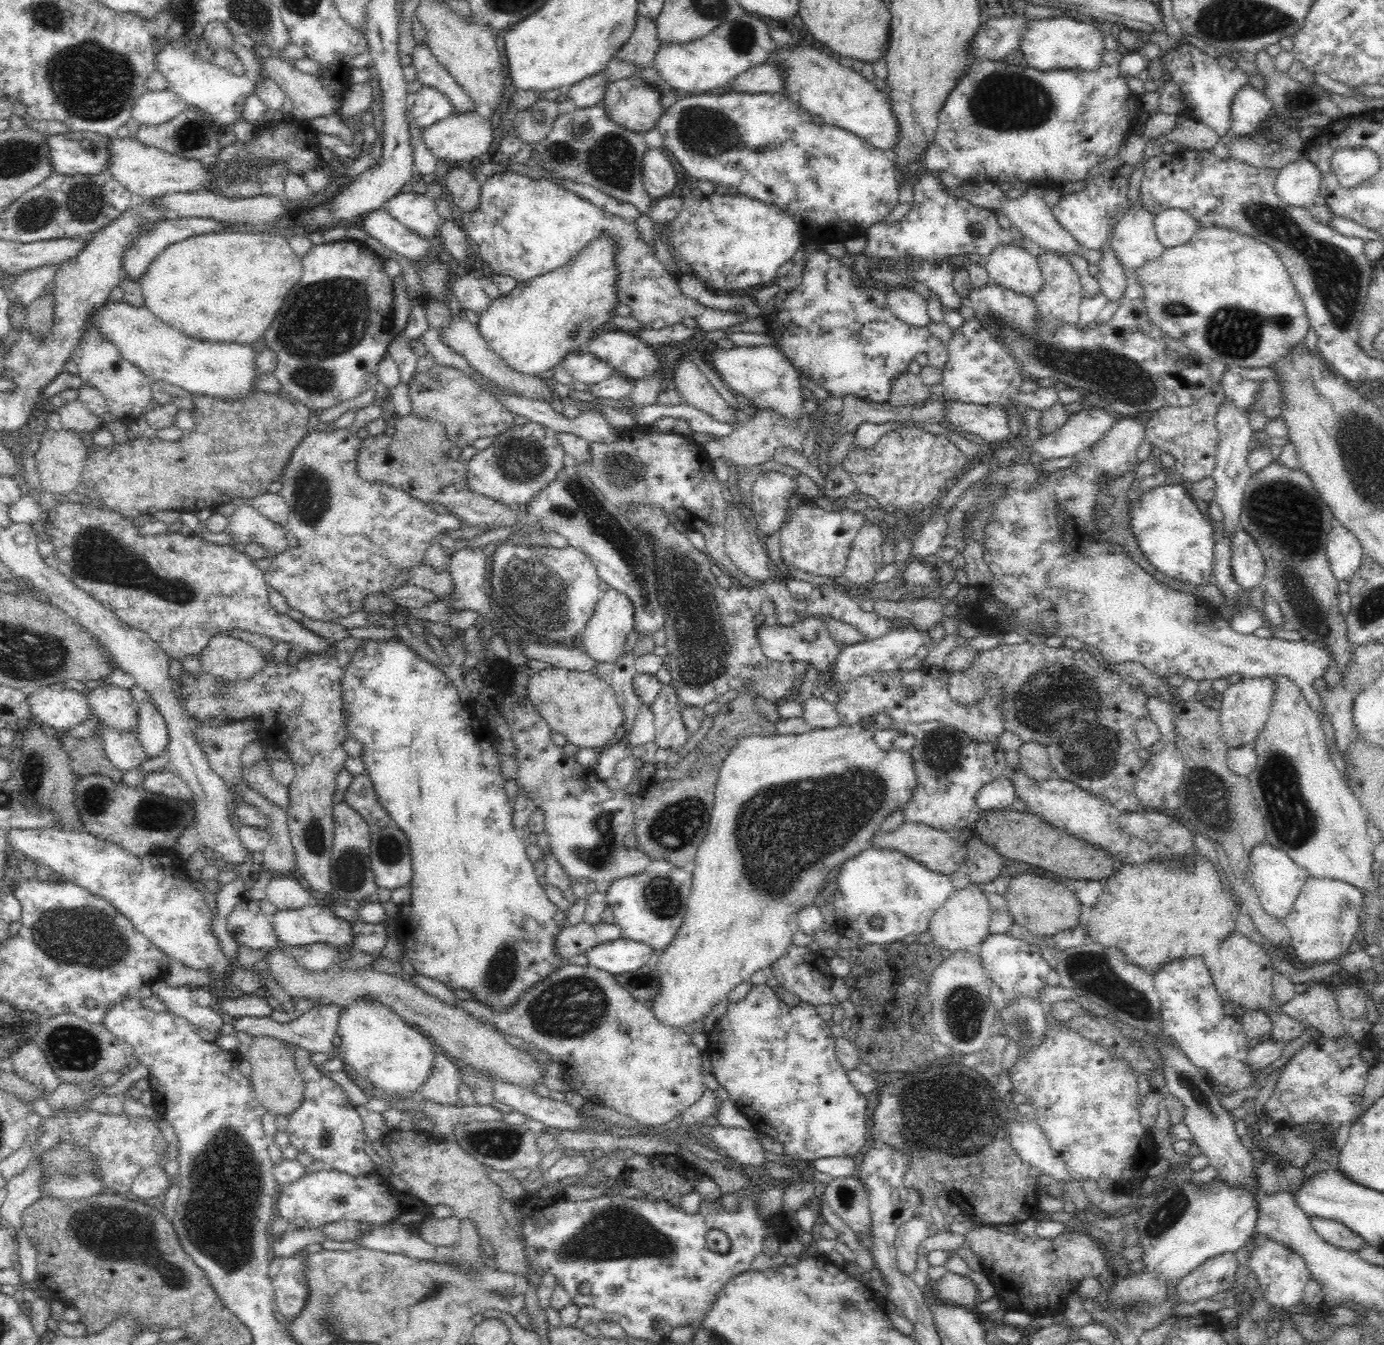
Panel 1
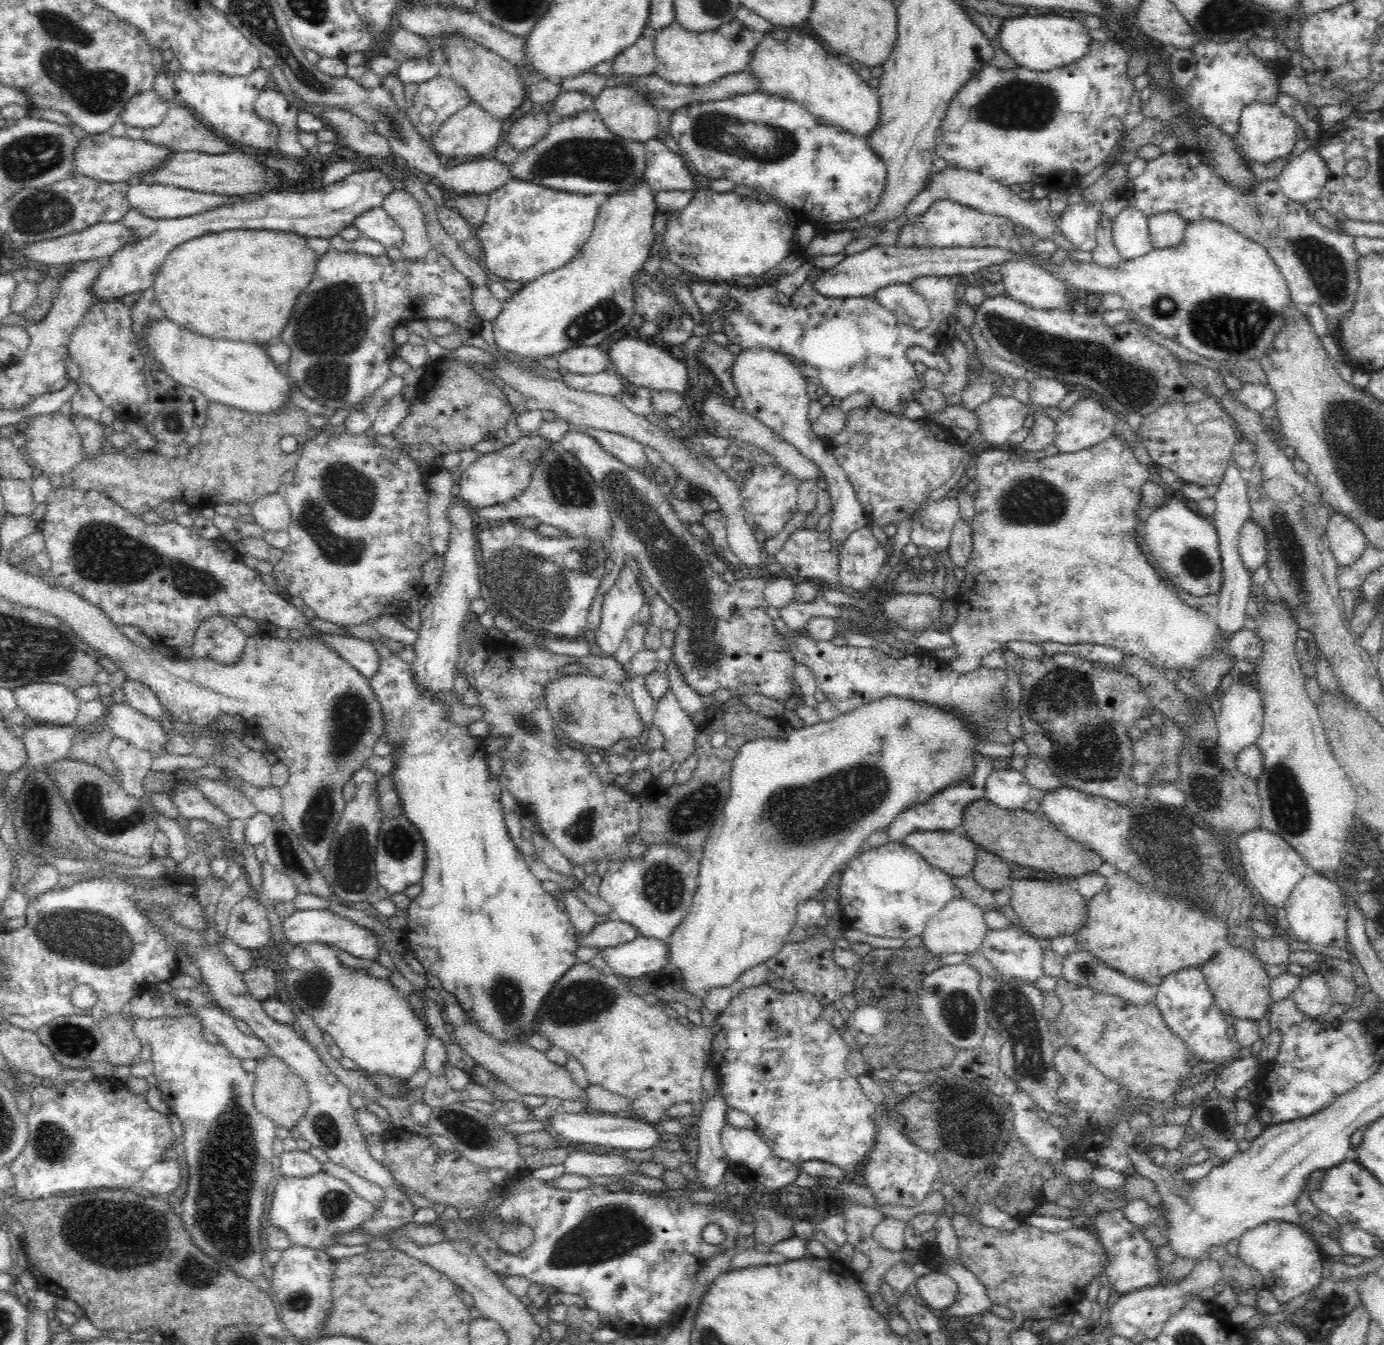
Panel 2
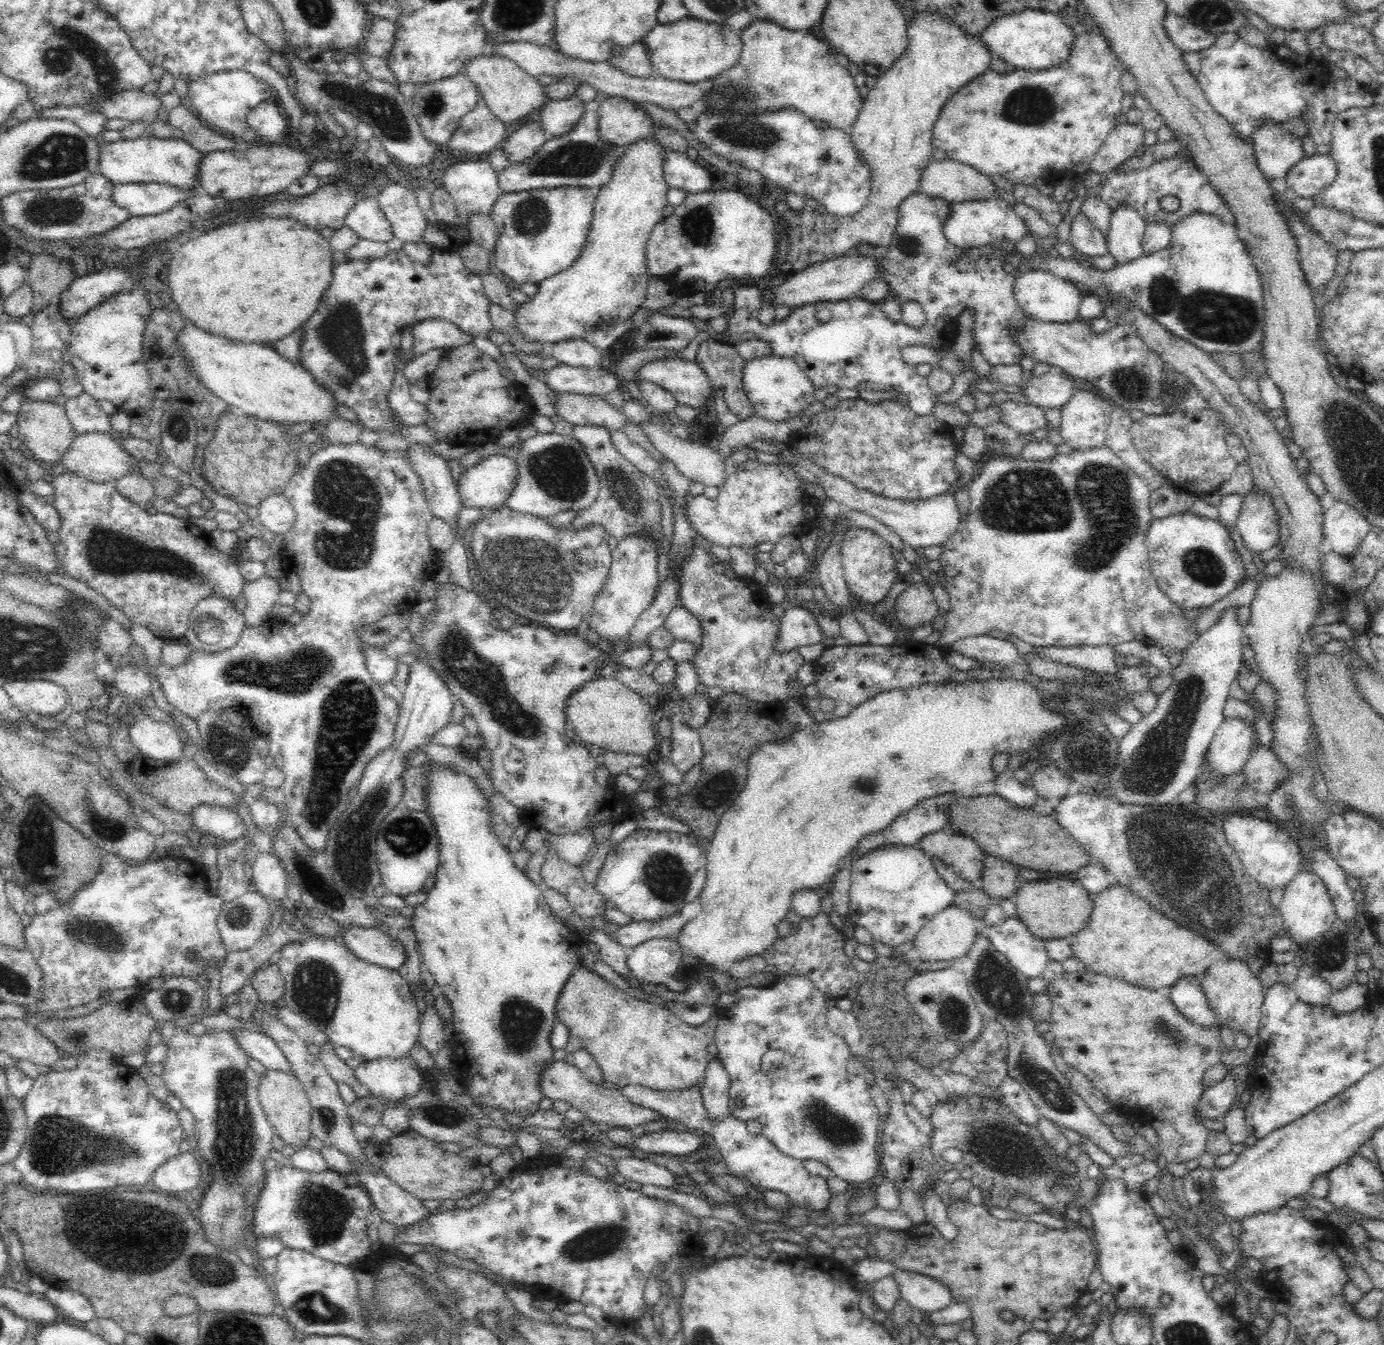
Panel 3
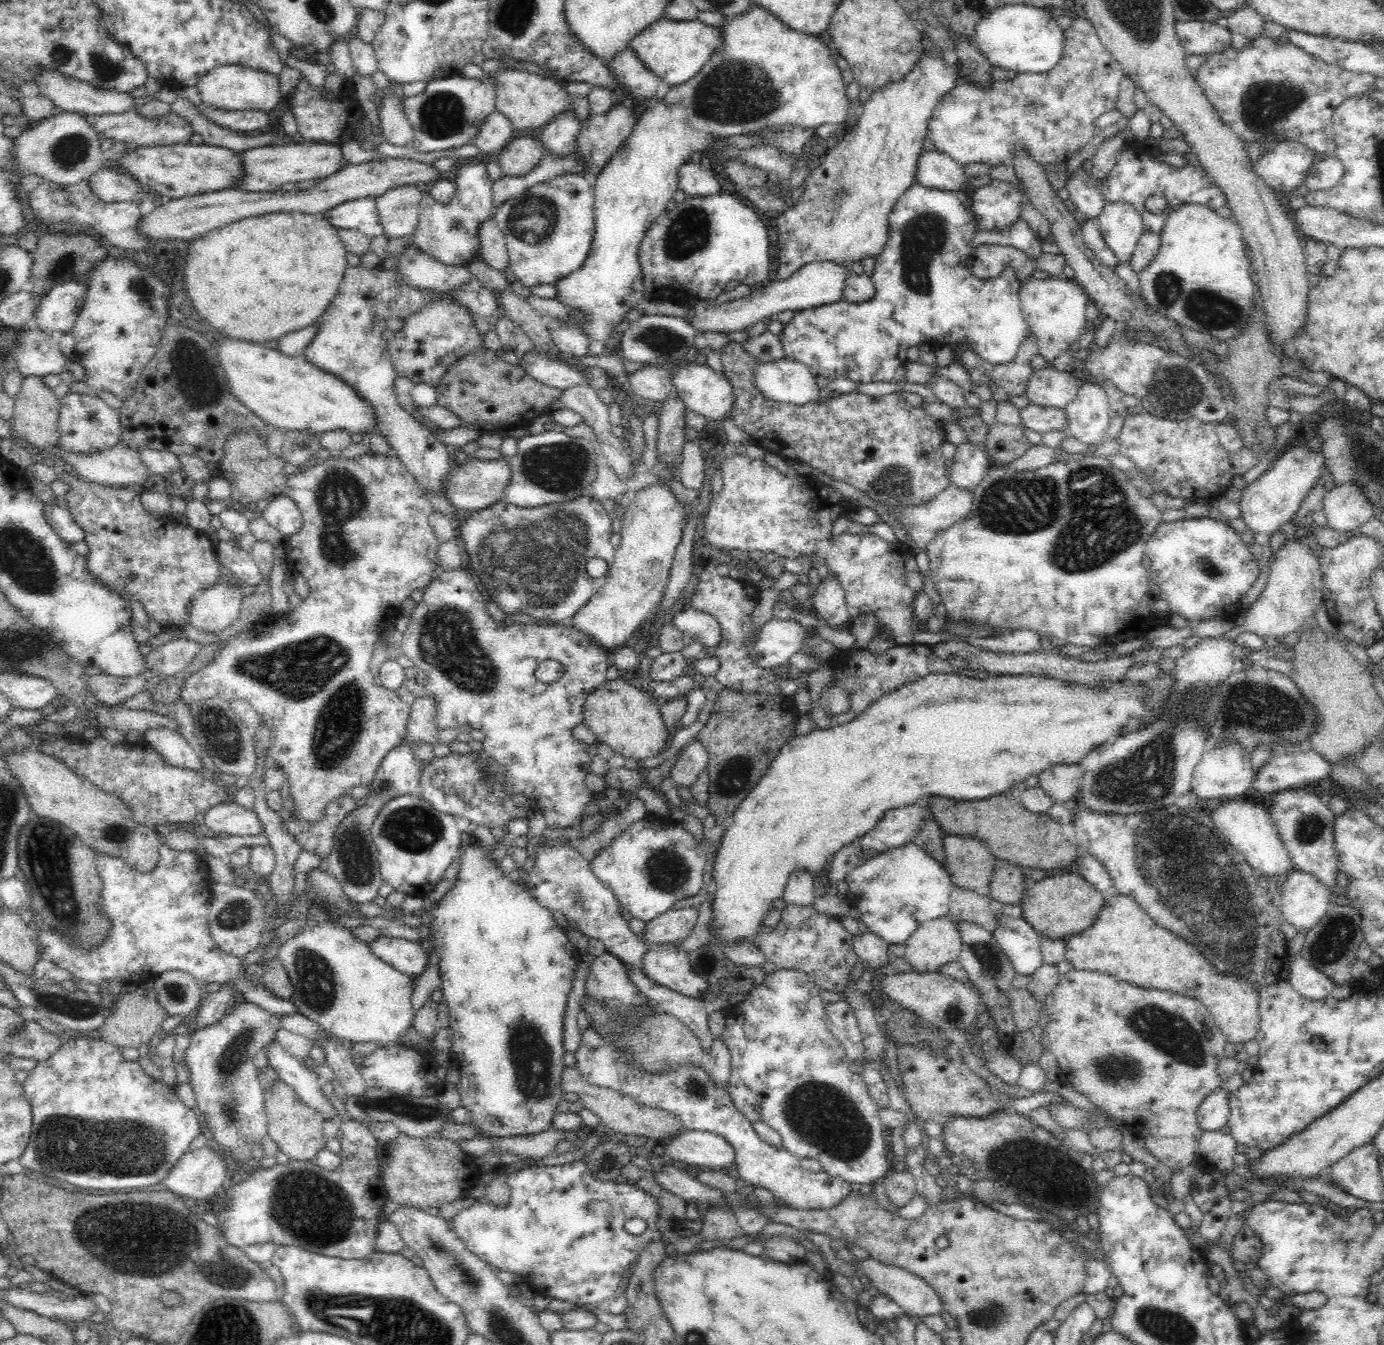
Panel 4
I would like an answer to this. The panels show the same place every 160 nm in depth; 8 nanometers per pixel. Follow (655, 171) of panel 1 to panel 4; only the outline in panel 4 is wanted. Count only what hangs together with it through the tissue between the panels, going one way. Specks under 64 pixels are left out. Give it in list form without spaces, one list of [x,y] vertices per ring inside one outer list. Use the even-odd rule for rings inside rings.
[[[685,163],[678,174],[679,189],[690,196],[708,196],[720,192],[720,182],[712,169],[704,169],[701,164]]]

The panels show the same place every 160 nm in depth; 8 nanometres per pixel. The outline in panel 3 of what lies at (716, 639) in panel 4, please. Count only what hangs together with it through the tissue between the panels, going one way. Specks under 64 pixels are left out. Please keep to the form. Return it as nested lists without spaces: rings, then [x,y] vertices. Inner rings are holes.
[[[681,605],[668,614],[663,627],[675,640],[690,642],[695,647],[701,644],[703,633],[700,622]]]

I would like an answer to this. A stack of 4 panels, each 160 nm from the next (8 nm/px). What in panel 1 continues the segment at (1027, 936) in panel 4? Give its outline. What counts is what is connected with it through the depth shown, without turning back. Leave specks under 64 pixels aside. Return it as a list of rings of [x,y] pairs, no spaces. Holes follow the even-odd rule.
[[[989,934],[978,946],[979,956],[989,982],[1000,988],[1007,1003],[1018,999],[1036,999],[1048,985],[1046,978],[1052,970],[1049,962],[1043,957],[1040,948],[1006,934]]]

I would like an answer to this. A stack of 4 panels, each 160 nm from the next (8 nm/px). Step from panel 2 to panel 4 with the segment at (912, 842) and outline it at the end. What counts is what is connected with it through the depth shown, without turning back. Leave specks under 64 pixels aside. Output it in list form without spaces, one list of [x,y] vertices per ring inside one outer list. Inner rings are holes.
[[[948,833],[942,846],[955,885],[968,890],[989,886],[997,859],[981,840]]]

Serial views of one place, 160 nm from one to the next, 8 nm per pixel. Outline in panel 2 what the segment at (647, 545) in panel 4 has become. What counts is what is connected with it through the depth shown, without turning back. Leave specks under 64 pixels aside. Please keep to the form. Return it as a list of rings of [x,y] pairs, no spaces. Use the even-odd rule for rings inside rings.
[[[634,558],[626,559],[624,570],[620,572],[614,586],[608,590],[604,598],[600,626],[590,634],[593,650],[597,654],[604,653],[612,657],[620,648],[627,632],[639,622],[639,613],[645,604],[645,597],[639,586],[639,570],[638,562]]]

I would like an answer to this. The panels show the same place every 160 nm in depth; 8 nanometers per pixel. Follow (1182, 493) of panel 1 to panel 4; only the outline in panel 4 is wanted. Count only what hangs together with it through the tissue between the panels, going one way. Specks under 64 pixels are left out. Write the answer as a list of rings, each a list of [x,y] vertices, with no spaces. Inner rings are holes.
[[[1212,517],[1182,518],[1175,521],[1162,521],[1156,532],[1148,539],[1145,554],[1150,559],[1149,578],[1155,588],[1155,596],[1165,602],[1171,613],[1177,613],[1188,622],[1227,617],[1228,610],[1252,587],[1258,579],[1258,560],[1226,522]]]

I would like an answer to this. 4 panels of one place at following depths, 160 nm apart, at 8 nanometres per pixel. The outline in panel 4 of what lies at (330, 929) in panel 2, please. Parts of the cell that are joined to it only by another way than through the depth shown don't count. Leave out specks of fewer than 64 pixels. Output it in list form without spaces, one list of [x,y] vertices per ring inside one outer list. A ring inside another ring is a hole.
[[[382,935],[374,938],[372,942],[368,942],[368,945],[370,945],[372,955],[415,979],[426,968],[428,954],[426,954],[426,946],[422,942]]]

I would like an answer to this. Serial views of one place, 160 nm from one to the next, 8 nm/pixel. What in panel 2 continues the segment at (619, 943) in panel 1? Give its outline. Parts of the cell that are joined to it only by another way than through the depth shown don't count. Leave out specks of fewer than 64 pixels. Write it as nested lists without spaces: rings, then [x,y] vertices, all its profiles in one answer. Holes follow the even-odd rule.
[[[638,935],[618,946],[600,949],[606,969],[615,975],[634,978],[668,965],[668,947],[655,938]]]

